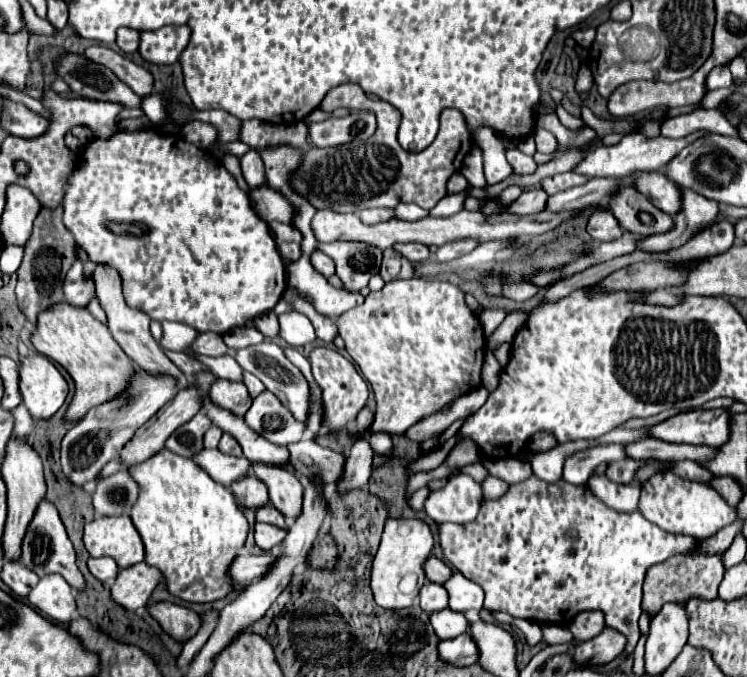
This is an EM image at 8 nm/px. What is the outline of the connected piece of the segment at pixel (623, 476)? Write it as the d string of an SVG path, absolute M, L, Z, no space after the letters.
M627 459L627 463L611 463L605 471L605 477L615 483L631 483L633 473L639 469L639 461Z

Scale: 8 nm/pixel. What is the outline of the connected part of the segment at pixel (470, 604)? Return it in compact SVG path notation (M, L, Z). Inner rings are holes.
M455 571L443 587L449 593L449 607L453 611L475 615L483 609L483 589L477 583L463 577L459 571Z

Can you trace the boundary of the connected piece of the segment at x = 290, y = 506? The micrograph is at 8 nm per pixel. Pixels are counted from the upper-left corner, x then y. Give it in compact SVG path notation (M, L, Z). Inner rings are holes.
M253 465L255 475L269 487L271 503L289 519L297 519L303 509L303 485L287 467Z

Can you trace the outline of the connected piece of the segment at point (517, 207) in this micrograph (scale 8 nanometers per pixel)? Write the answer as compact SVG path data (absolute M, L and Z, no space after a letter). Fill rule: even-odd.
M531 189L531 191L523 191L521 197L511 203L511 207L507 209L509 213L519 213L519 215L529 215L529 213L539 213L545 209L549 195L543 189Z

